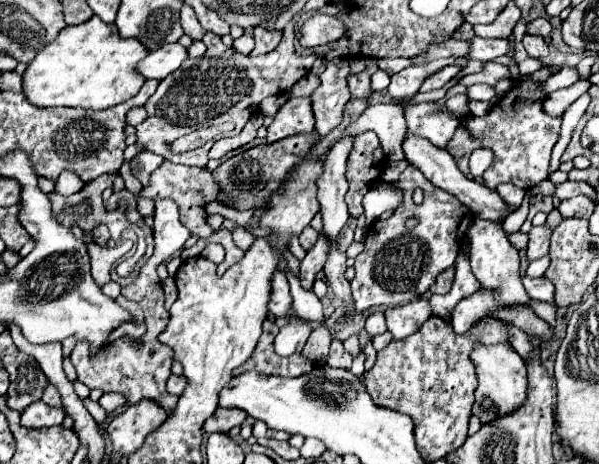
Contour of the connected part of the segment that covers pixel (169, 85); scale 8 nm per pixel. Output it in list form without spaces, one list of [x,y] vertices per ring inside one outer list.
[[[292,20],[287,24],[285,31],[283,31],[283,39],[277,45],[277,49],[273,49],[271,53],[261,55],[261,57],[243,57],[233,47],[225,47],[219,35],[207,33],[203,37],[203,43],[207,45],[209,53],[205,53],[199,59],[187,59],[177,69],[177,73],[171,73],[169,77],[165,77],[159,83],[153,97],[149,97],[149,101],[145,103],[145,109],[147,109],[149,117],[141,125],[137,125],[137,145],[141,145],[145,151],[151,151],[151,153],[169,153],[169,143],[175,141],[177,137],[181,137],[185,133],[191,133],[199,127],[221,125],[221,123],[227,123],[227,121],[235,123],[233,133],[239,135],[241,129],[245,127],[245,123],[249,121],[249,117],[259,109],[259,103],[261,103],[263,97],[277,95],[277,93],[285,91],[283,81],[291,81],[289,85],[293,85],[293,81],[299,81],[303,75],[309,73],[311,63],[315,61],[315,57],[311,59],[311,55],[301,55],[301,53],[295,51],[293,41],[296,33],[296,22],[296,20]]]

